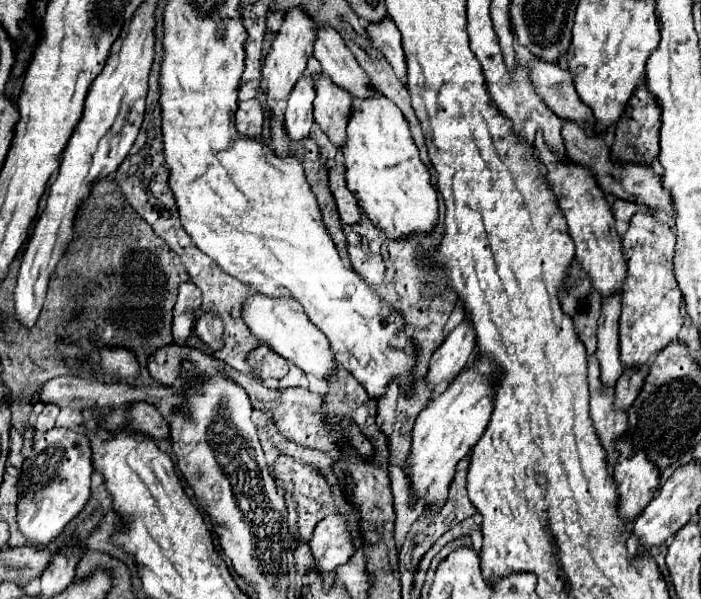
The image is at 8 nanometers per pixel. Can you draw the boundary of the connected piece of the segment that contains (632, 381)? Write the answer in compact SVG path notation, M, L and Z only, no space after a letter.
M631 368L623 372L623 376L615 384L615 404L613 404L615 410L627 410L633 404L643 386L643 380L645 370L641 368Z

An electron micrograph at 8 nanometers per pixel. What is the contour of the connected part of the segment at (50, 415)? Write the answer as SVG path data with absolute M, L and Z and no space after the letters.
M45 406L45 410L37 416L37 422L33 426L35 436L41 436L45 432L49 432L55 426L55 420L59 416L59 408L57 406Z

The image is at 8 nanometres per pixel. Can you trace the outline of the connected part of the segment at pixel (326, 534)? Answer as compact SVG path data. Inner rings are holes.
M333 514L321 520L311 540L307 542L311 548L311 554L315 558L315 566L319 572L335 570L337 566L345 564L353 556L353 544L349 536L349 526L345 516Z

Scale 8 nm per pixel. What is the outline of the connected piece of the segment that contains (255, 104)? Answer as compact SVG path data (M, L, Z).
M245 100L239 102L235 112L235 126L243 136L259 136L263 126L263 108L259 100Z

